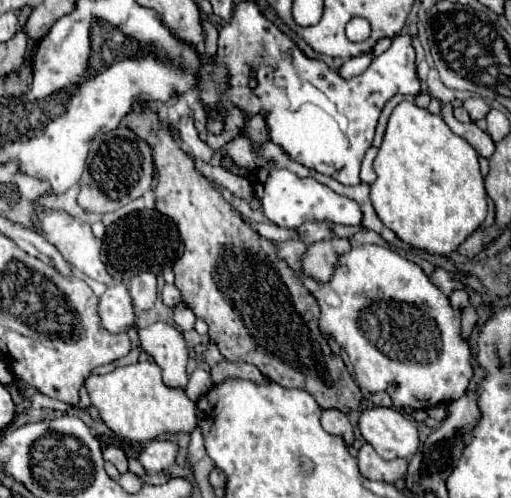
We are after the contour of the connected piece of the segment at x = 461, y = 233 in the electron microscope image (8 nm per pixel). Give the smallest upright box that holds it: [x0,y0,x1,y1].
[370,101,486,257]

